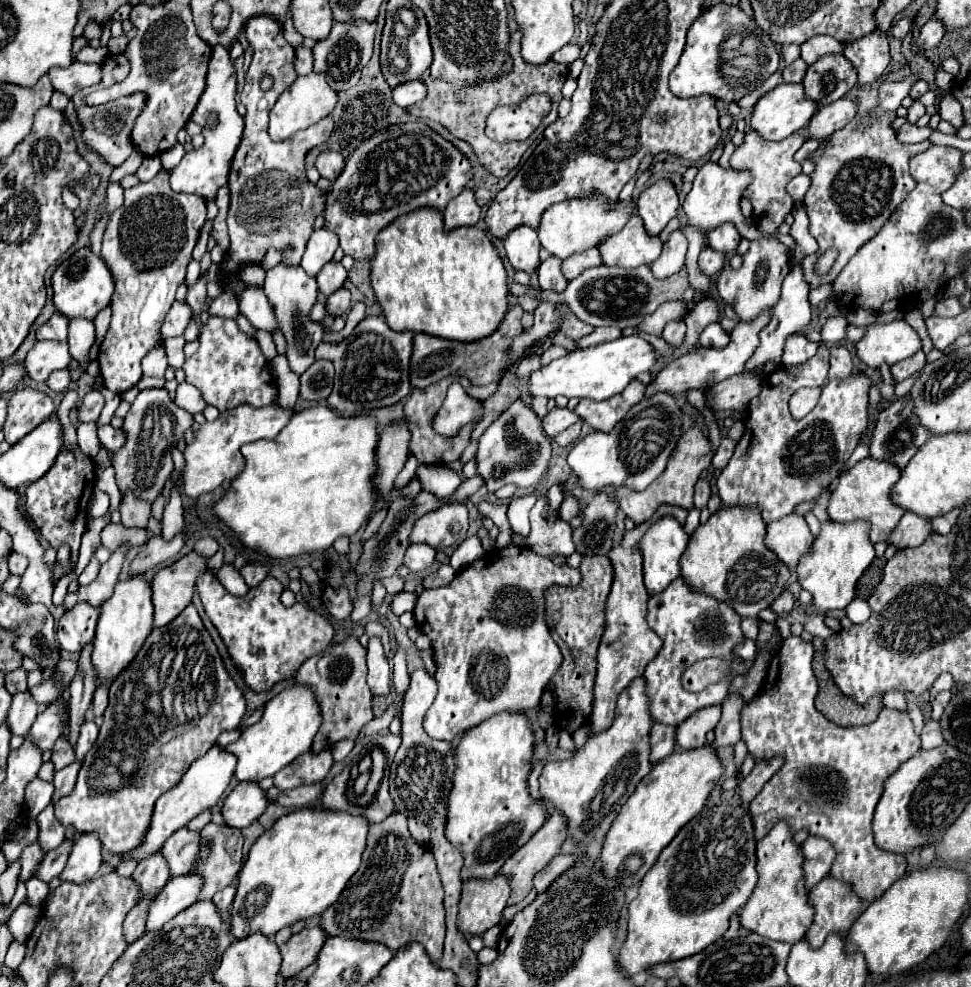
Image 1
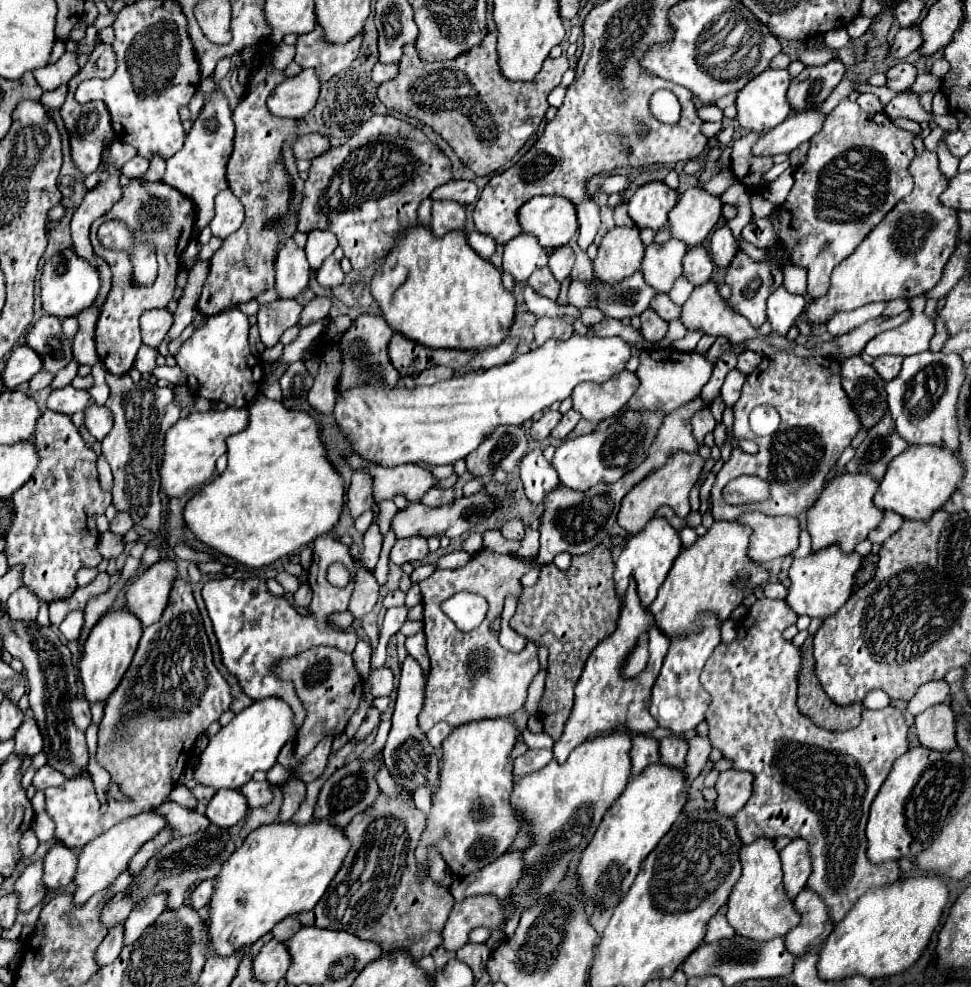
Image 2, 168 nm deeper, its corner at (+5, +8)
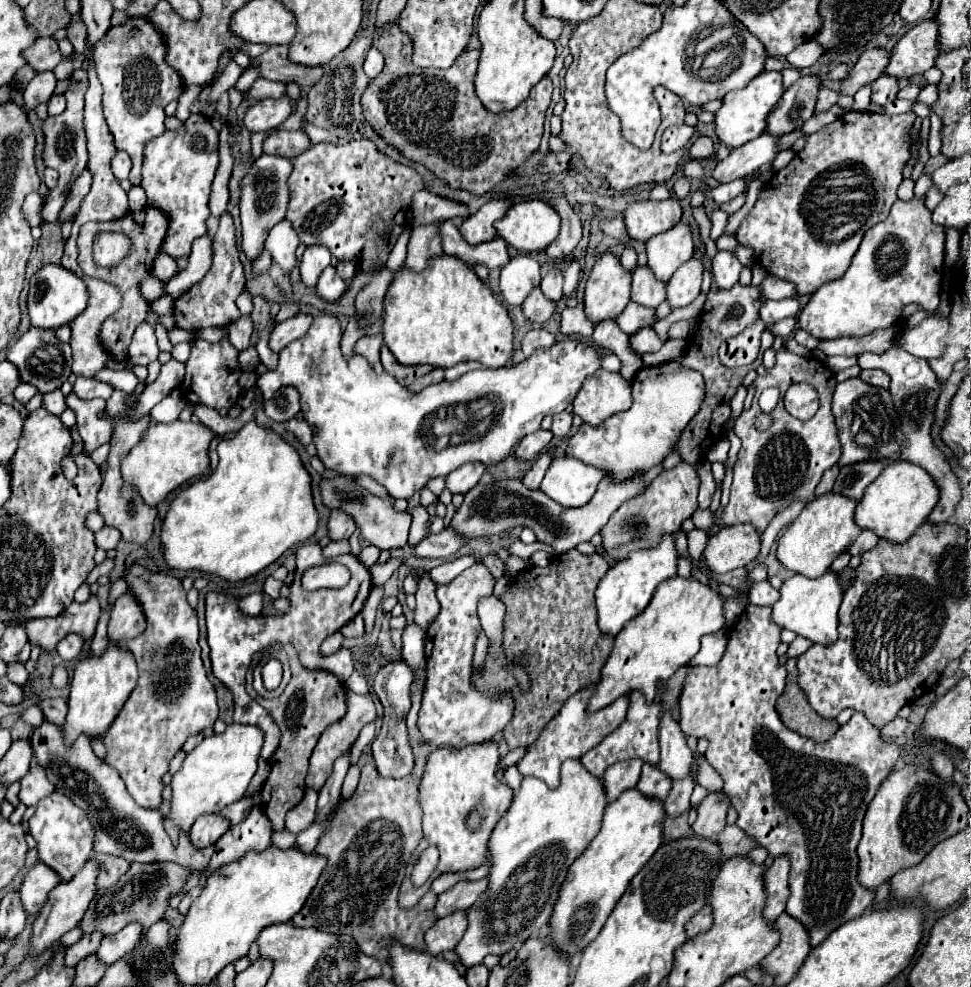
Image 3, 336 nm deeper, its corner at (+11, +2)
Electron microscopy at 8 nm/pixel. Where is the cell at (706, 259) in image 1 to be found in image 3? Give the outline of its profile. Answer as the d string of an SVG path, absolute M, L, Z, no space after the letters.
M689 259L683 269L677 269L677 273L667 283L667 297L671 309L687 307L697 299L701 293L701 275L703 275L703 263L699 259Z

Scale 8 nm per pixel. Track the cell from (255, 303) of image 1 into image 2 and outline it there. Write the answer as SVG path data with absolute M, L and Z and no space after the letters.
M283 299L283 303L275 301L275 303L261 305L257 311L257 327L265 347L273 347L275 343L279 343L281 335L289 327L299 323L301 311L303 305L295 299Z

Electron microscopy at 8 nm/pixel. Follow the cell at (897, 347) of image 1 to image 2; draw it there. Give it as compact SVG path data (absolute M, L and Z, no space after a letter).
M924 295L909 300L913 317L903 325L883 331L871 339L863 350L869 356L877 358L882 355L915 355L929 349L929 341L935 333L933 321L925 317L926 298Z

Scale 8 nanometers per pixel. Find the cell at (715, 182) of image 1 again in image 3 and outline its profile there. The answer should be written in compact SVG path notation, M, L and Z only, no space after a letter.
M677 223L671 231L655 235L647 241L647 267L653 271L655 279L667 283L673 273L693 257L691 229Z

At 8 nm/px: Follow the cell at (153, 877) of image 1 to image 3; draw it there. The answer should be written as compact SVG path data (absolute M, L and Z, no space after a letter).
M91 933L91 935L83 935L75 945L71 945L65 953L65 965L67 967L75 967L81 959L93 955L101 943L103 935L101 933Z

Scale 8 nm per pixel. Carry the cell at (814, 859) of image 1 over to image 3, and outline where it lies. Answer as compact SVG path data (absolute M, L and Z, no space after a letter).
M775 857L771 867L763 873L763 883L765 883L765 909L763 909L763 919L773 923L787 905L789 899L789 859L787 857Z

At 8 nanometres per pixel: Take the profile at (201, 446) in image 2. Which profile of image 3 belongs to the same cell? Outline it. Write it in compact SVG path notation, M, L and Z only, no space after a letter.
M173 421L173 423L157 423L149 425L143 439L123 457L121 461L121 477L131 489L135 489L147 505L157 505L163 501L173 489L181 483L205 475L209 471L209 455L207 447L215 433L195 421Z

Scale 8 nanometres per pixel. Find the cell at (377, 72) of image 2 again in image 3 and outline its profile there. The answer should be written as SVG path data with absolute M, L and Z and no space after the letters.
M371 47L365 57L365 73L369 79L373 79L381 73L381 69L383 69L383 55L375 47Z

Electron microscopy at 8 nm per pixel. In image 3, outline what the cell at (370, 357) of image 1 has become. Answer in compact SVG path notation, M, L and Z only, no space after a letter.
M367 335L367 337L359 339L357 345L355 345L355 353L363 355L377 373L383 373L383 365L379 361L379 347L381 347L381 343L383 343L381 335Z

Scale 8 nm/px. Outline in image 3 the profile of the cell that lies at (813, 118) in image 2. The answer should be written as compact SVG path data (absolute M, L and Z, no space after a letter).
M761 133L755 141L731 149L729 157L717 163L711 177L717 183L731 183L761 169L763 165L769 165L777 157L777 141L779 139L769 133Z

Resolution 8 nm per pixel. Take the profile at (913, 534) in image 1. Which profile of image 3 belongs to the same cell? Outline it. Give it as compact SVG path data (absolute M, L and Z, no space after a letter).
M863 531L863 533L853 541L853 545L847 549L847 553L849 553L849 555L861 555L861 553L873 549L873 547L877 545L877 541L879 541L879 537L877 537L875 533Z

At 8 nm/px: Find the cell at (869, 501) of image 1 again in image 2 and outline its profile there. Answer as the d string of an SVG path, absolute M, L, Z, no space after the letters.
M847 471L839 473L833 481L829 481L817 503L807 511L807 531L813 539L813 551L819 551L829 543L839 543L841 549L849 553L855 549L855 545L865 541L869 531L873 531L885 515L873 503L877 487L879 483L875 479L869 479L869 475L849 475Z

